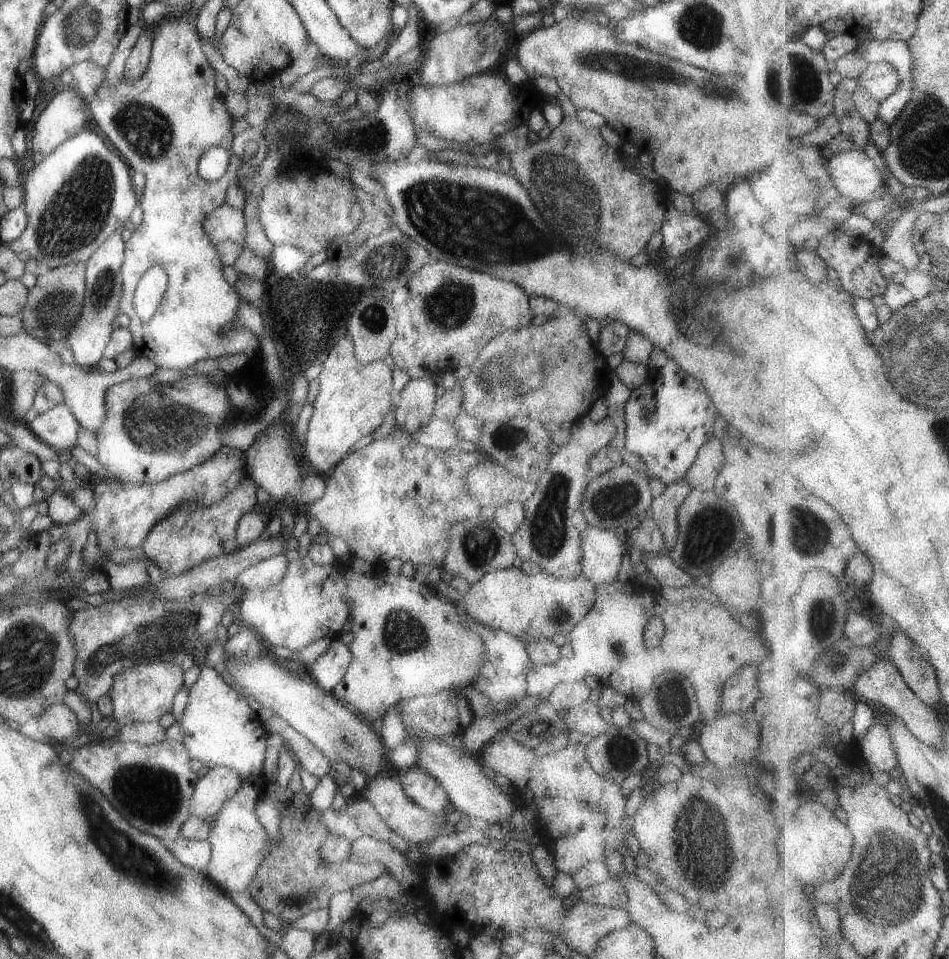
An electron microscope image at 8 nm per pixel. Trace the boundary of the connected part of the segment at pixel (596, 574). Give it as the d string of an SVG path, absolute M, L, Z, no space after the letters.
M587 525L580 537L580 574L595 586L612 583L618 578L626 545L613 530Z

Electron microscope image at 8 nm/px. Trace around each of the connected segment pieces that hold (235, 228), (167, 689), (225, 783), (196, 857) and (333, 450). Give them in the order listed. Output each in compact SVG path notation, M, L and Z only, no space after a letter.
M225 202L209 211L202 222L205 236L216 245L219 241L231 241L241 245L244 241L244 218L242 211Z
M167 661L143 662L118 672L112 678L111 688L106 692L112 702L111 719L121 727L132 722L157 723L163 714L170 712L171 700L183 686L182 675L179 662Z
M223 765L212 766L196 780L188 800L188 813L199 818L213 818L214 814L240 787L241 777Z
M177 837L167 849L183 866L191 867L197 872L202 872L210 857L210 846L206 840Z
M349 335L341 338L327 352L322 360L321 374L317 378L317 395L312 403L312 412L305 430L305 440L301 442L299 451L301 456L305 456L307 464L311 464L316 472L326 477L330 470L341 460L350 450L350 446L355 444L359 438L368 435L377 428L385 414L393 408L394 401L391 400L391 365L386 365L383 360L359 364L354 357L352 350L352 340Z

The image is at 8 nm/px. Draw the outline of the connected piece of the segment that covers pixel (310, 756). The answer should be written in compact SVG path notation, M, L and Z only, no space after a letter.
M269 732L278 734L284 746L295 756L297 766L320 779L331 770L331 762L327 760L302 734L298 732Z

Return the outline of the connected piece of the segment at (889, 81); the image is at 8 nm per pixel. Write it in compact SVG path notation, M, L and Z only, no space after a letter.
M888 62L871 63L858 80L880 102L888 99L901 84L900 73Z

